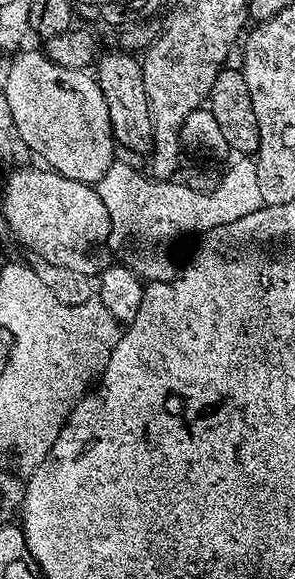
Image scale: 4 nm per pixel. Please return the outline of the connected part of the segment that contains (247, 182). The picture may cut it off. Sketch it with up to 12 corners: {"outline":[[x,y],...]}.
{"outline":[[247,155],[208,193],[115,160],[97,183],[144,282],[186,237],[263,208]]}

